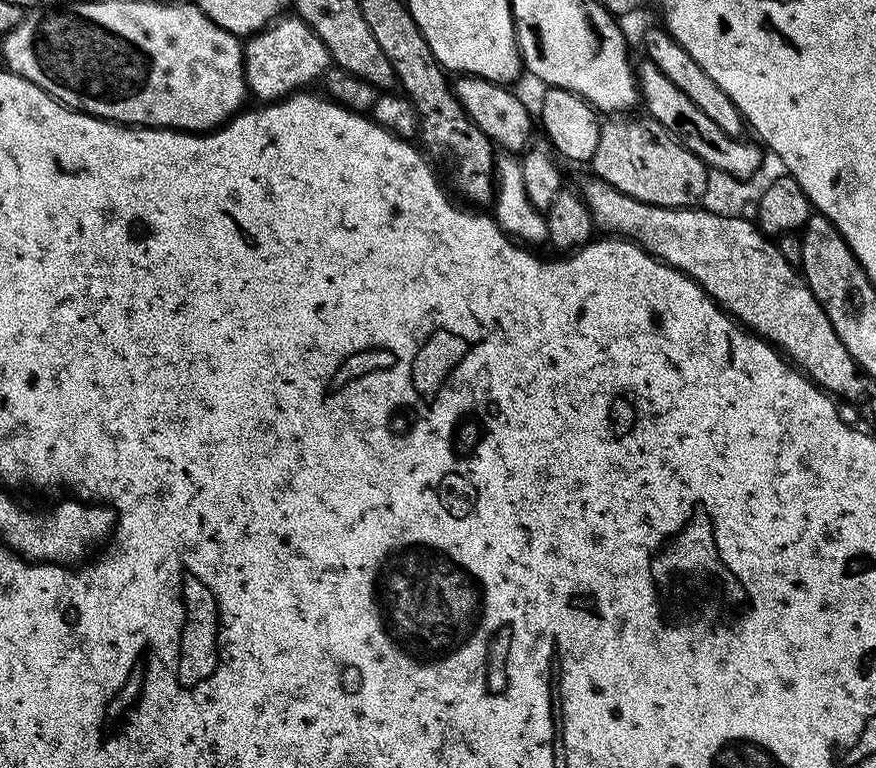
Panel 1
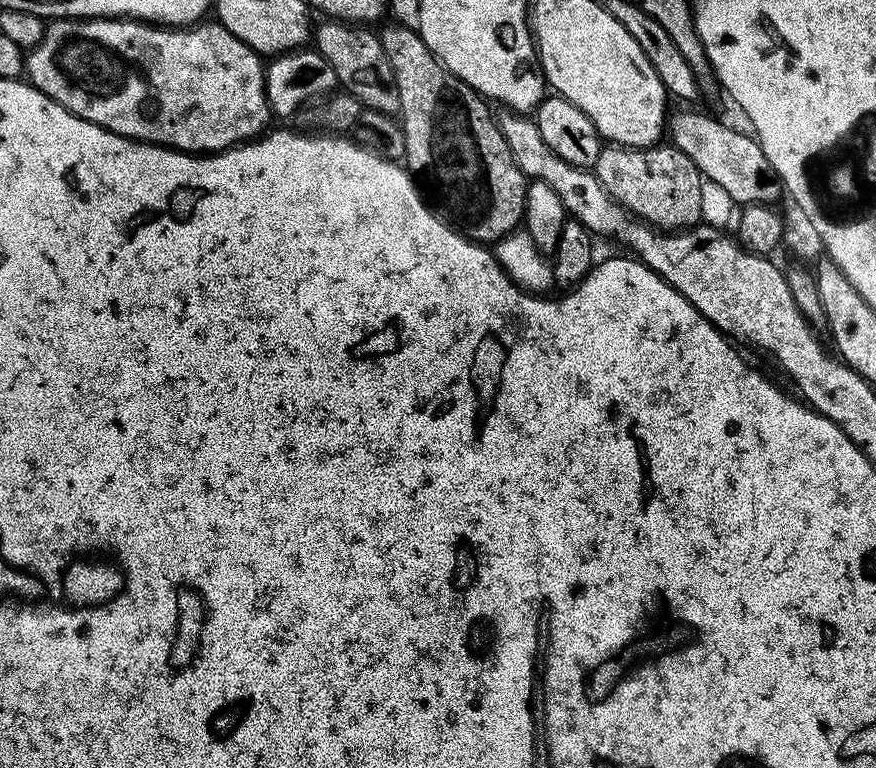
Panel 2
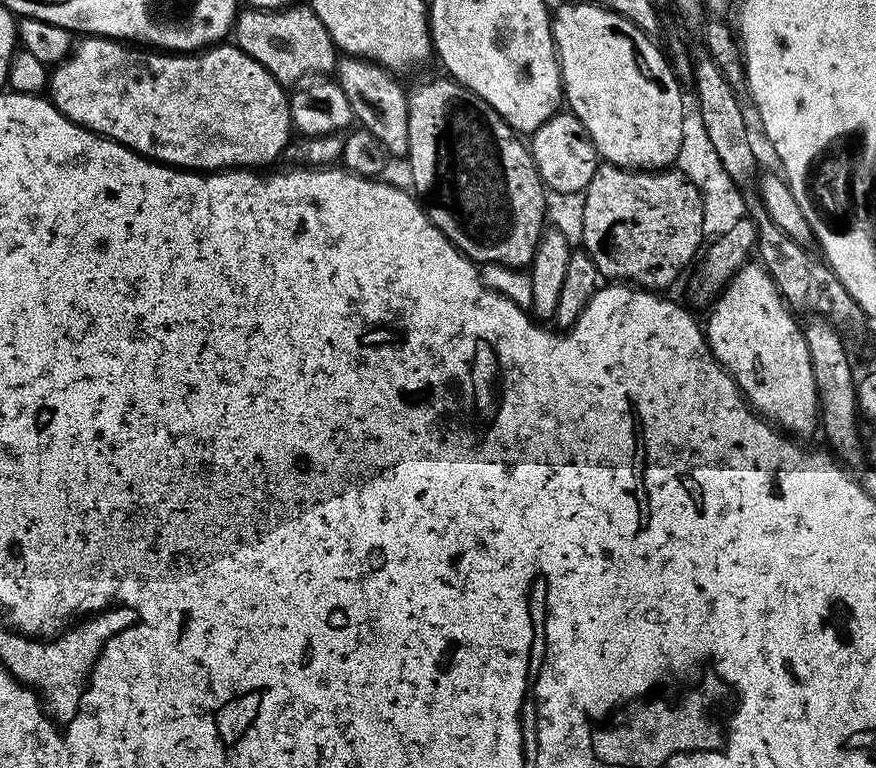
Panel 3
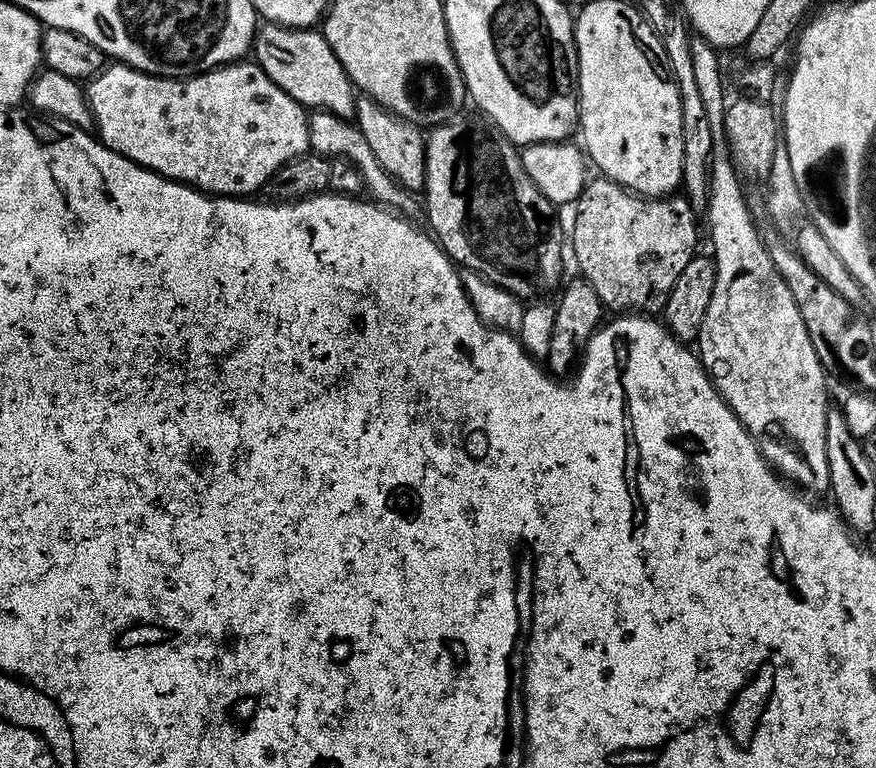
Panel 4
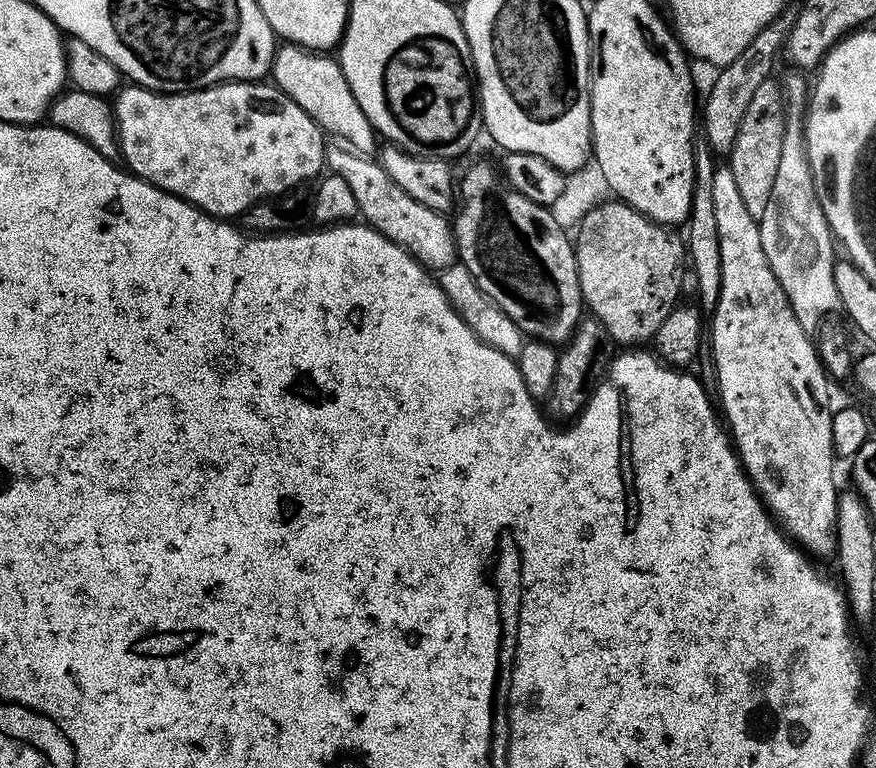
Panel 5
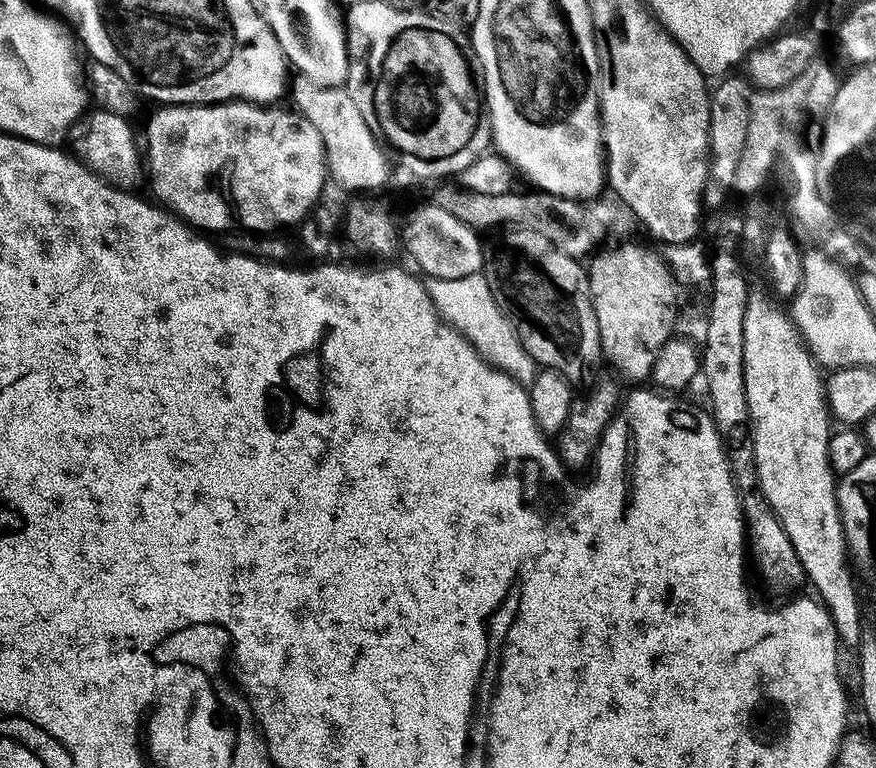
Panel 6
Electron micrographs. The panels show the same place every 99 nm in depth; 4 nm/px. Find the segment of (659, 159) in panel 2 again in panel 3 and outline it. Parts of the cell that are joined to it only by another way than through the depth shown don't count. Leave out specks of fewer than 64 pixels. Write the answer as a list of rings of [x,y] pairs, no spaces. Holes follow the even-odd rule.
[[[607,162],[597,163],[594,170],[594,178],[590,178],[587,188],[582,193],[584,209],[578,212],[578,234],[584,239],[583,251],[594,262],[594,266],[600,271],[601,277],[608,282],[627,282],[641,290],[668,290],[672,283],[680,276],[680,271],[697,259],[706,237],[702,230],[702,198],[699,196],[698,188],[694,186],[690,178],[679,170],[637,170],[634,168],[619,168],[616,164]]]

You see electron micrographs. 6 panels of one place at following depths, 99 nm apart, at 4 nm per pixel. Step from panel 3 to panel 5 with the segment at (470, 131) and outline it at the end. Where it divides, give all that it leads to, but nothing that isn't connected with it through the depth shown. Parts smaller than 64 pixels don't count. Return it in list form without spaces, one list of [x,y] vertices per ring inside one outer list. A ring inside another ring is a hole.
[[[472,164],[461,180],[459,177],[455,212],[456,217],[453,215],[450,223],[456,237],[458,260],[474,274],[474,282],[519,326],[525,337],[544,340],[553,346],[567,344],[582,319],[580,308],[582,312],[585,303],[580,293],[573,237],[554,220],[551,207],[530,202],[526,194],[518,194],[490,165]]]

